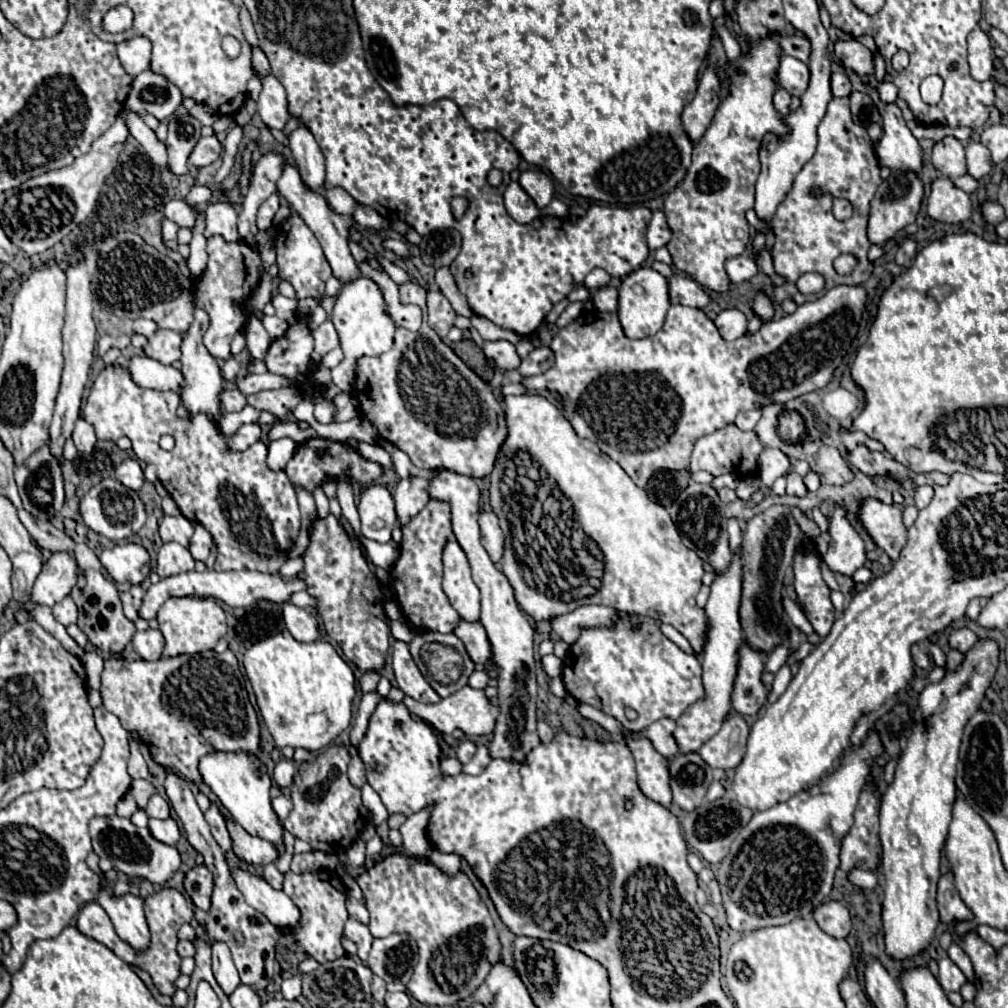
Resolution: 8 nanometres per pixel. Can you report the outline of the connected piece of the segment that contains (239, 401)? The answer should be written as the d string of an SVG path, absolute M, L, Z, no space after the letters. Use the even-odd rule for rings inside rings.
M224 388L220 392L220 402L222 402L226 412L238 412L238 410L242 410L246 406L244 394L240 390L236 390L236 388Z

